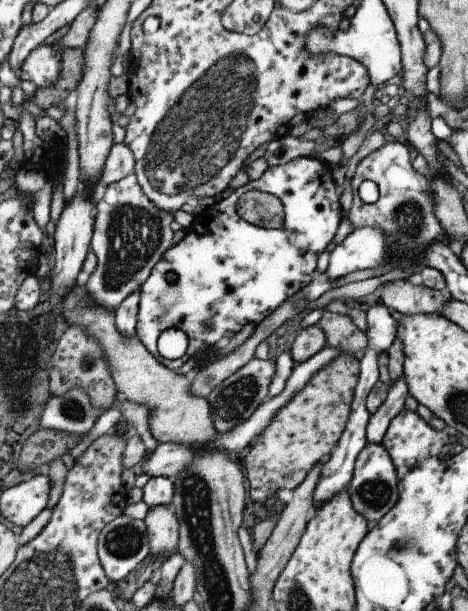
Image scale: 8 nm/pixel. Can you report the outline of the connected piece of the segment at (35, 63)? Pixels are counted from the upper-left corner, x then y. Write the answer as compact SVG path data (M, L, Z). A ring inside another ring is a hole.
M38 46L23 60L18 78L33 82L37 88L53 85L59 73L60 54L52 52L50 46Z

